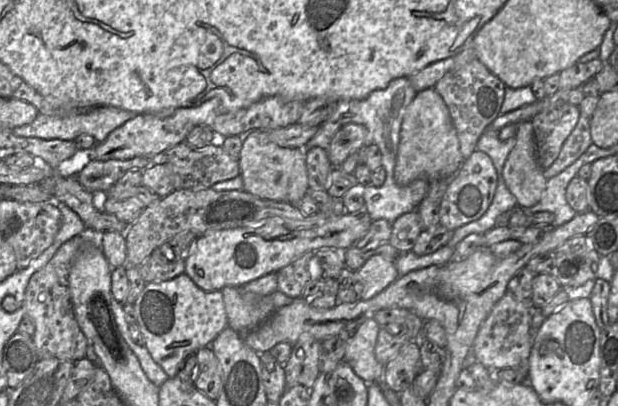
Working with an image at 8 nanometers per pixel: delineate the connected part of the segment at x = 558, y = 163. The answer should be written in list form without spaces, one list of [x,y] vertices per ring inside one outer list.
[[[580,114],[579,120],[565,140],[560,153],[554,163],[543,170],[544,177],[548,180],[573,164],[592,144],[590,133],[590,117]]]

